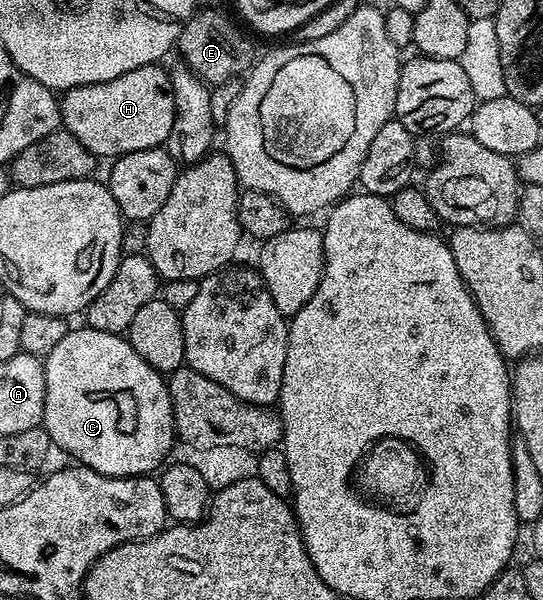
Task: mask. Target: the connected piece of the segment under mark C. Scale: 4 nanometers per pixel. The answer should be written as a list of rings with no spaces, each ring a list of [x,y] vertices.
[[[88,327],[80,328],[70,328],[69,333],[63,335],[62,341],[43,358],[45,378],[47,379],[44,429],[49,433],[50,439],[58,450],[61,448],[63,452],[70,453],[74,462],[86,465],[88,469],[94,469],[103,475],[111,475],[112,477],[143,477],[156,474],[170,460],[169,452],[172,451],[173,441],[175,442],[177,437],[168,380],[159,371],[155,371],[155,367],[151,367],[151,363],[147,363],[147,359],[139,359],[139,355],[135,355],[135,347],[131,347],[129,340],[122,334],[95,331]]]

